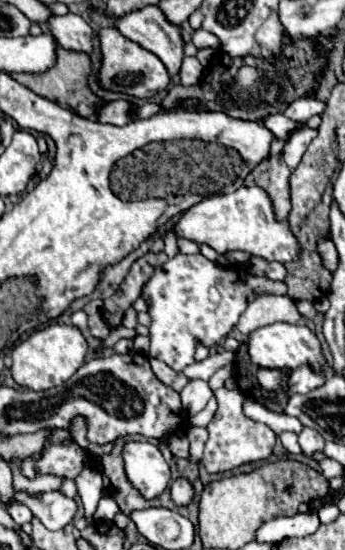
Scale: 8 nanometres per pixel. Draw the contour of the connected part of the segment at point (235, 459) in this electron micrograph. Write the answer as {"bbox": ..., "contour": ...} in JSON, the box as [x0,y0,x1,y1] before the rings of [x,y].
{"bbox":[203,389,277,473],"contour":[[[217,389],[215,391],[217,397],[217,411],[213,421],[207,425],[209,431],[209,441],[205,443],[205,455],[203,455],[203,465],[209,473],[223,473],[223,471],[231,471],[243,463],[253,463],[253,461],[261,461],[271,457],[273,447],[275,447],[275,439],[277,435],[263,423],[251,421],[249,417],[243,415],[243,395],[239,389]]]}

